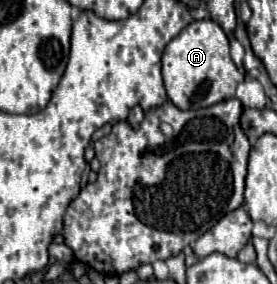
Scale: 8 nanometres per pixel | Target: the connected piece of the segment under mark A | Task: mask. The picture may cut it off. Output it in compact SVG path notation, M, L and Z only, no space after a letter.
M210 18L190 22L168 42L162 54L162 76L168 98L180 110L200 110L234 98L236 86L244 80L244 74L238 72L230 58L230 46L224 30Z

